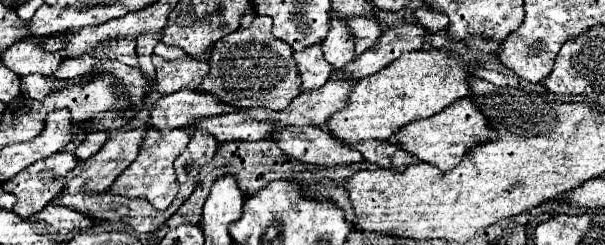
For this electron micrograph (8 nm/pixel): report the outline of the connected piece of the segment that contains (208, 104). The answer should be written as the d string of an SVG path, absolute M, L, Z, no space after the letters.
M182 89L178 93L160 97L150 107L148 125L154 129L182 129L182 127L192 125L192 121L200 117L224 115L230 111L238 111L238 109L226 103L220 103L210 93Z

